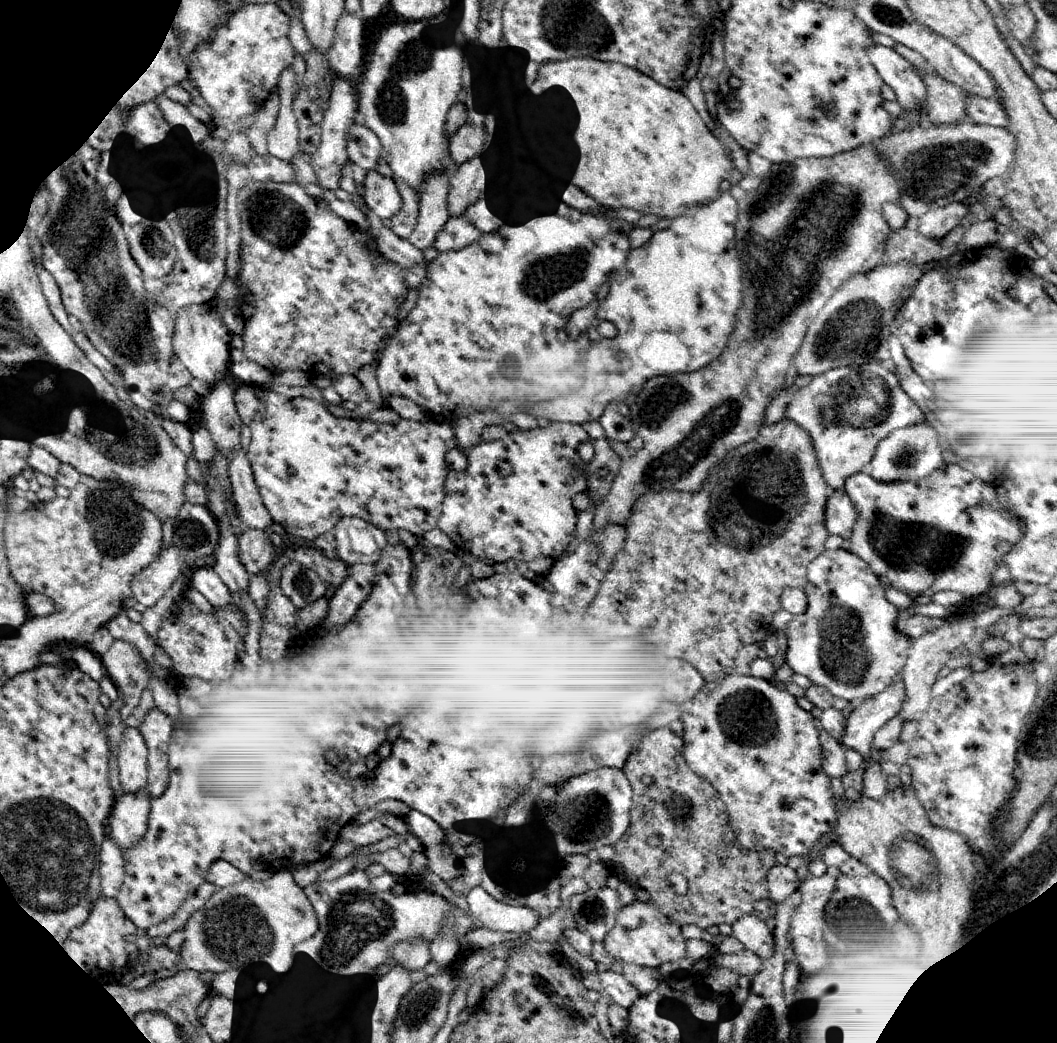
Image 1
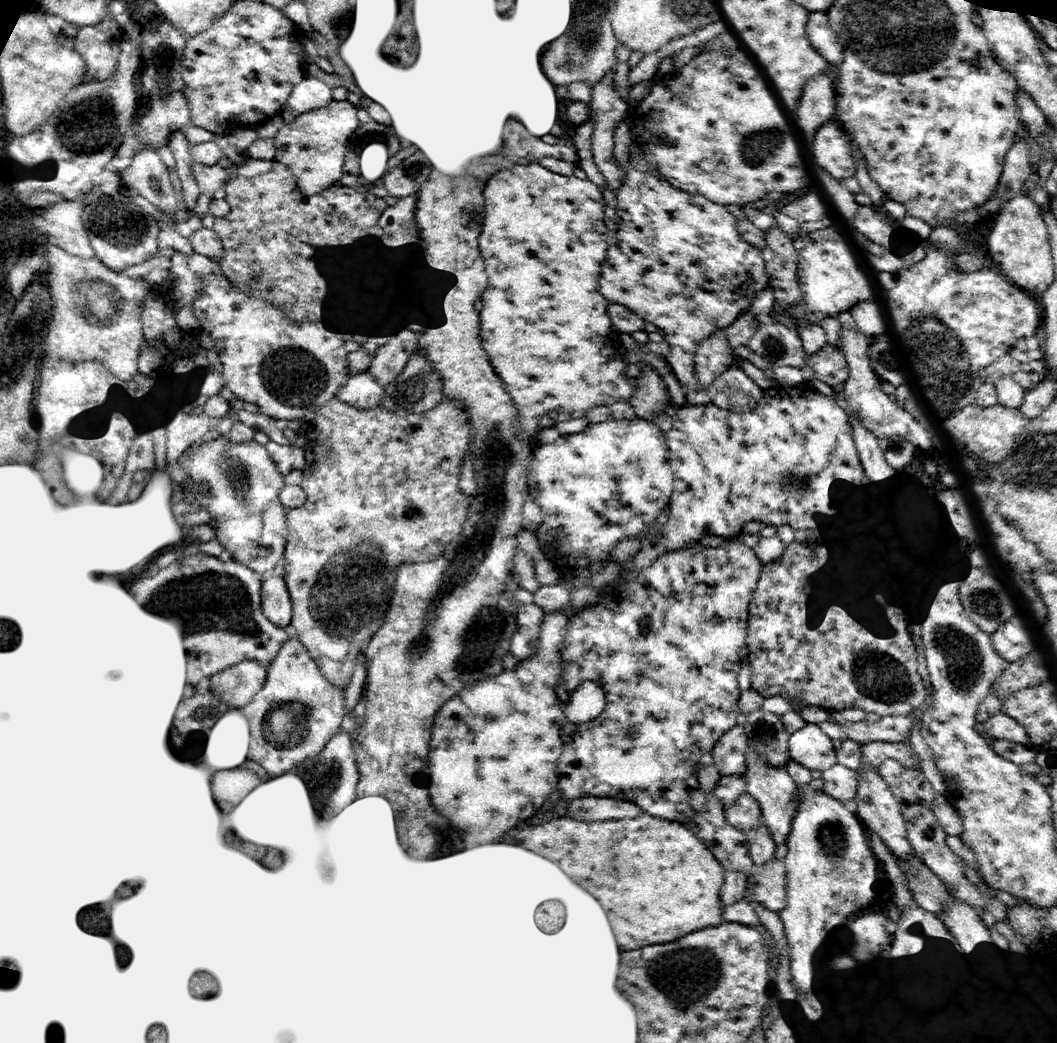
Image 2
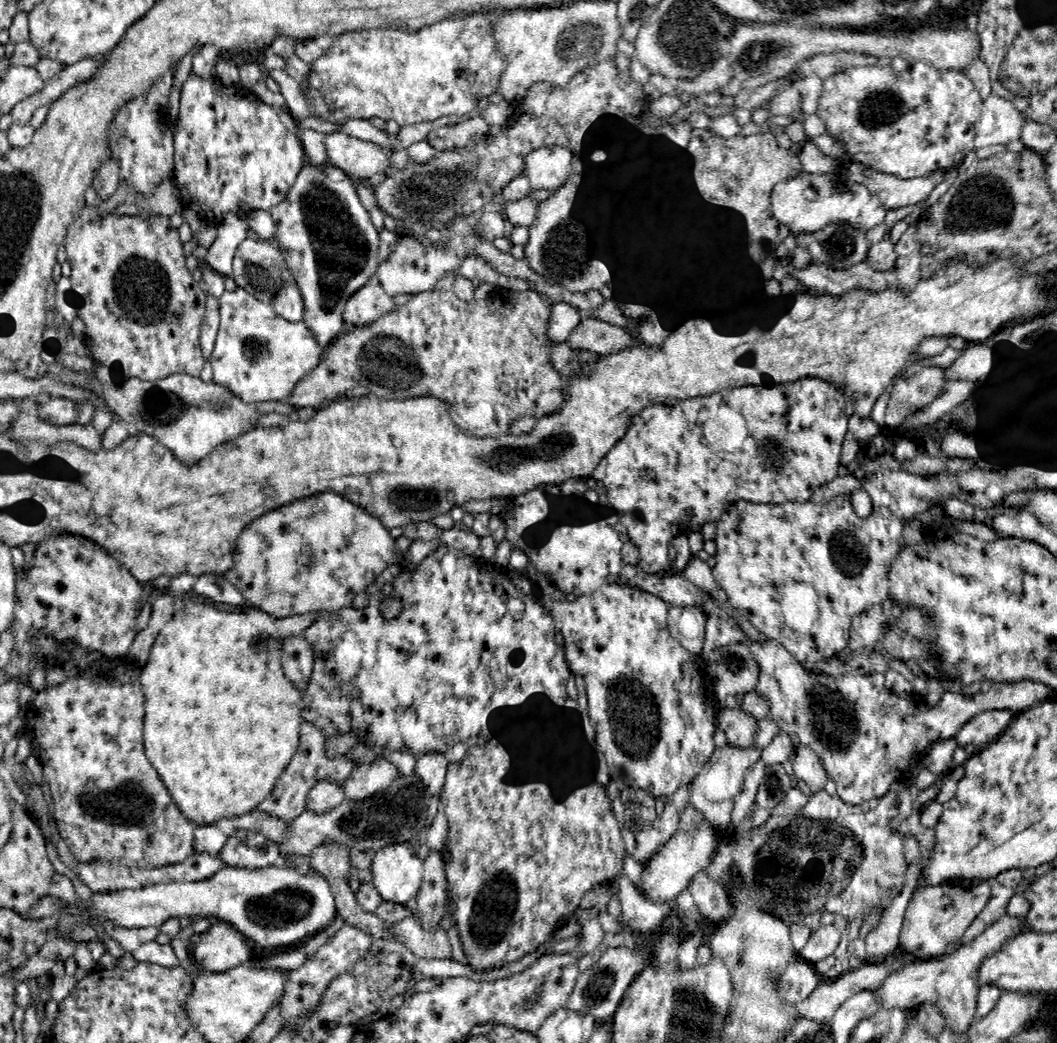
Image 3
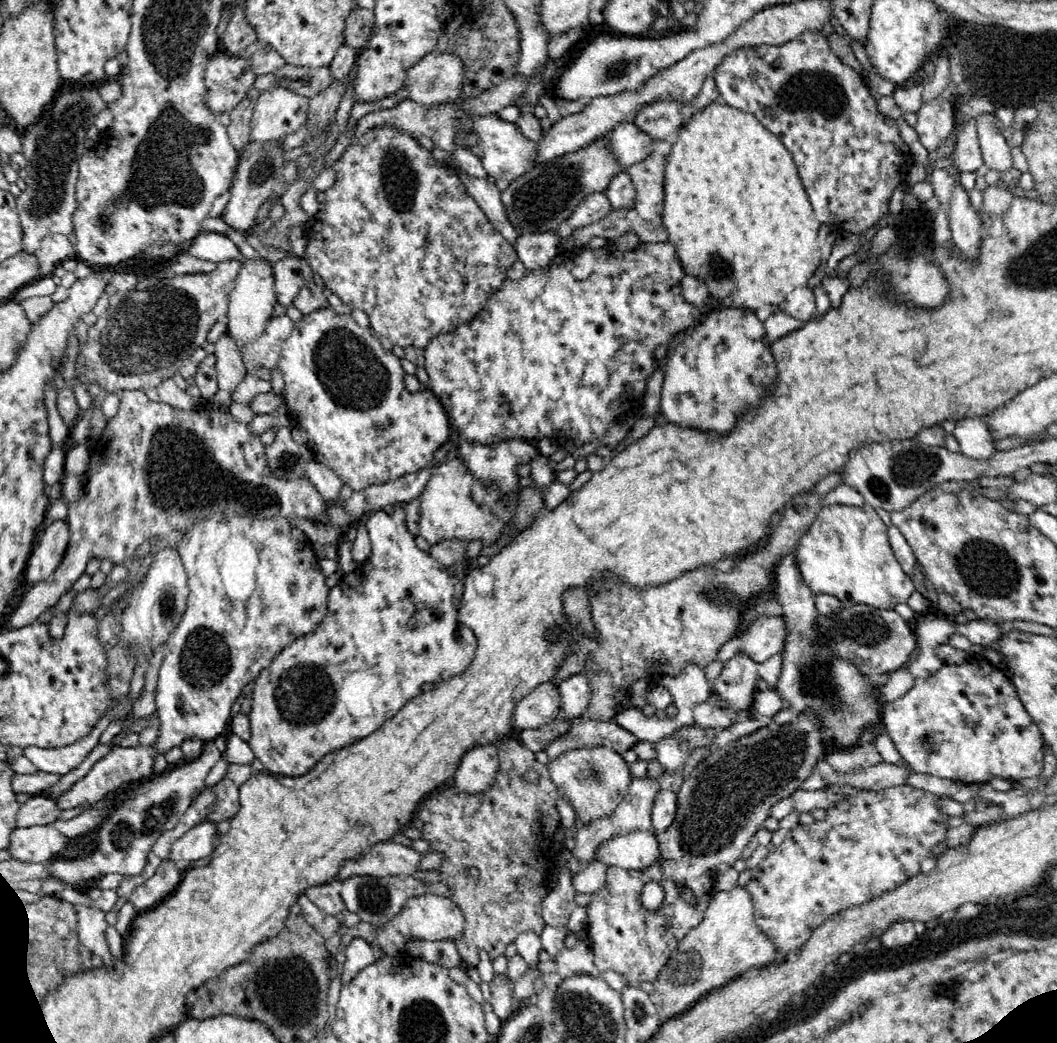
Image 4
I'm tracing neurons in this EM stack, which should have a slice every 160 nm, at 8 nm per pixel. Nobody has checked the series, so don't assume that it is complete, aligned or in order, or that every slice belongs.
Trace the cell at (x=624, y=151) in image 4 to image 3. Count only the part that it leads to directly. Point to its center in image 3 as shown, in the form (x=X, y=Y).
(x=273, y=828)

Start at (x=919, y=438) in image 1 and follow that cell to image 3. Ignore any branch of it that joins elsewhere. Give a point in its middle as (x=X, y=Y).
(x=288, y=300)

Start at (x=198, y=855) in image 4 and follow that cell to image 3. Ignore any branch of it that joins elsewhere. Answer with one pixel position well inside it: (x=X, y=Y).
(x=978, y=362)

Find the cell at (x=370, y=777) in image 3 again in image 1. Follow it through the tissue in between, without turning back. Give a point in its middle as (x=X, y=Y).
(x=456, y=236)

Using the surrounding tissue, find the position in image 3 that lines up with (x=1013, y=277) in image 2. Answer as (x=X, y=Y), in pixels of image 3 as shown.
(x=912, y=910)

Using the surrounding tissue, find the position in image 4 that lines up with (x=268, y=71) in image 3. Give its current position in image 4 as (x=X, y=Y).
(x=963, y=812)

